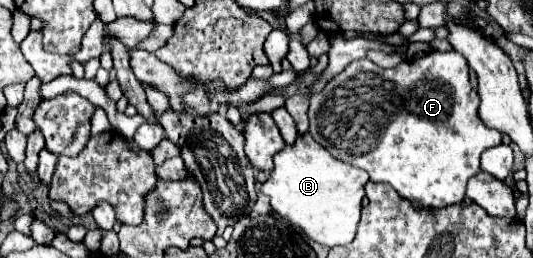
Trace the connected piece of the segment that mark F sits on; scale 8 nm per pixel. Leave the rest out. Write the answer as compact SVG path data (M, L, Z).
M433 50L413 62L401 62L387 70L379 68L369 58L353 60L321 94L307 96L311 98L309 134L313 140L335 158L369 172L373 182L387 182L399 196L425 208L443 208L463 202L467 180L479 172L481 154L501 144L501 132L487 128L477 114L479 96L469 82L469 66L457 52Z

